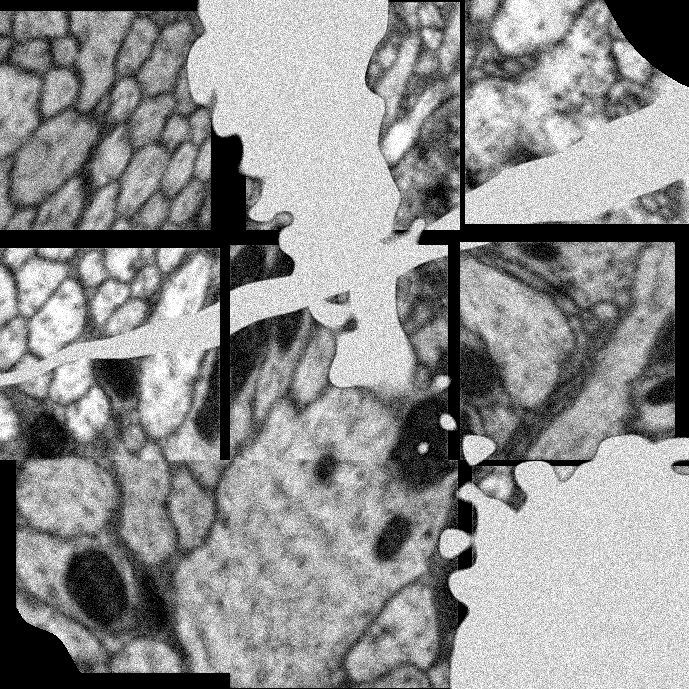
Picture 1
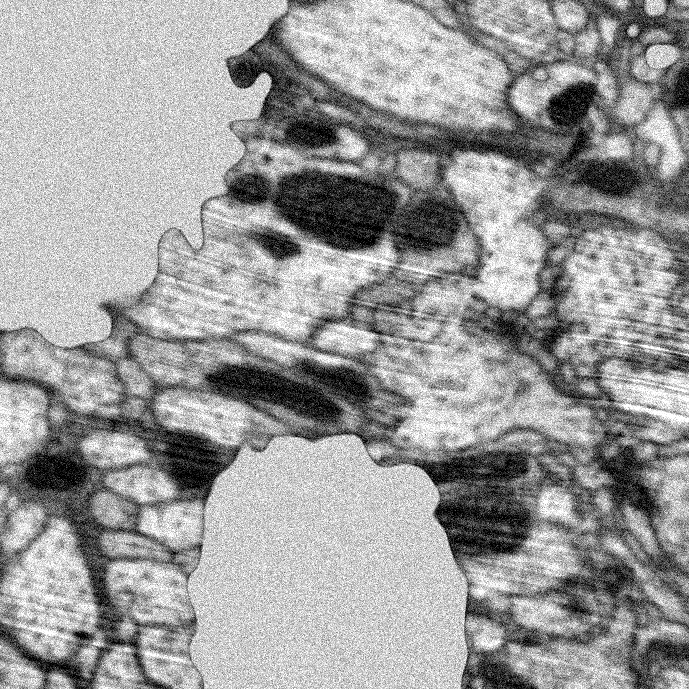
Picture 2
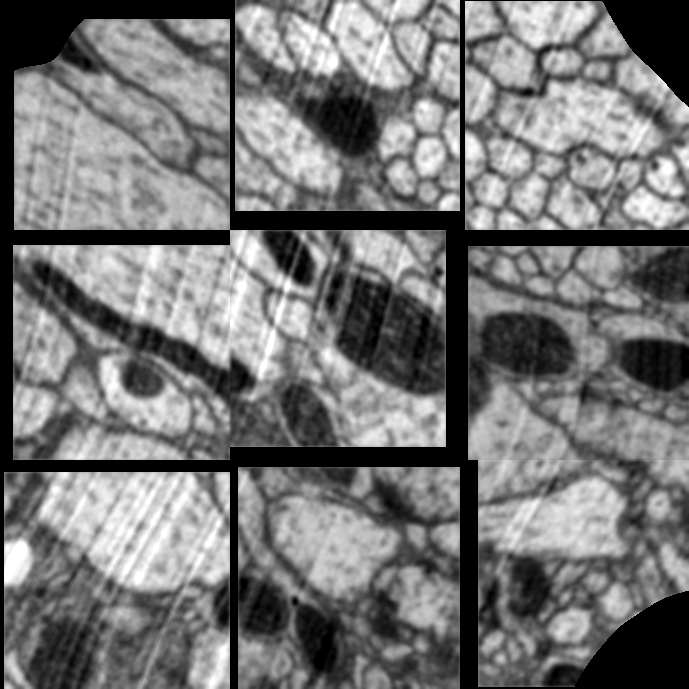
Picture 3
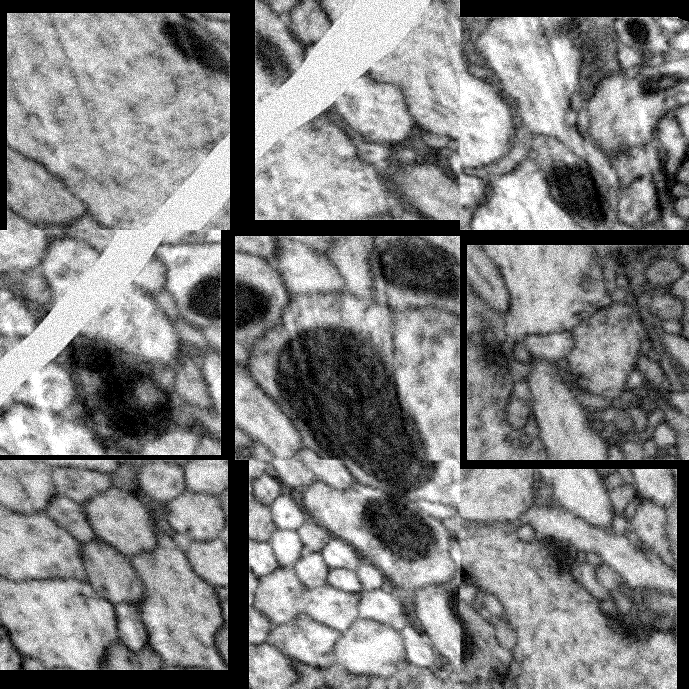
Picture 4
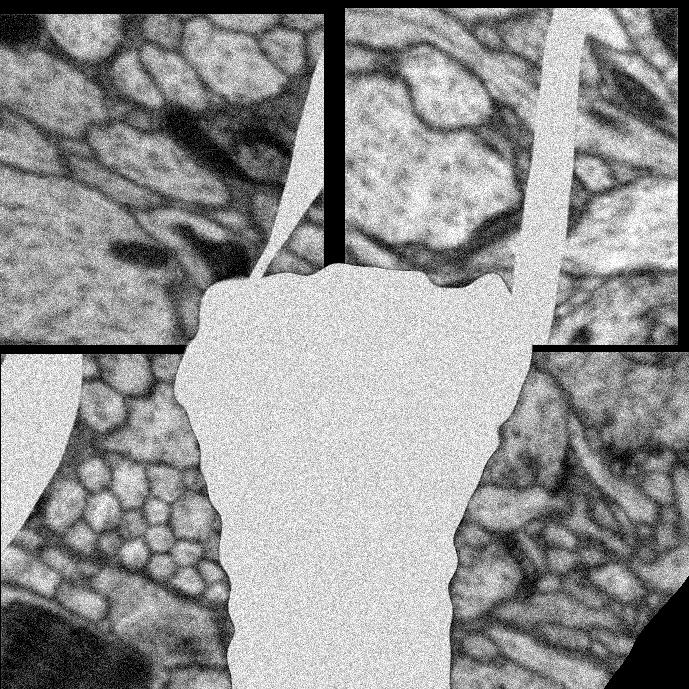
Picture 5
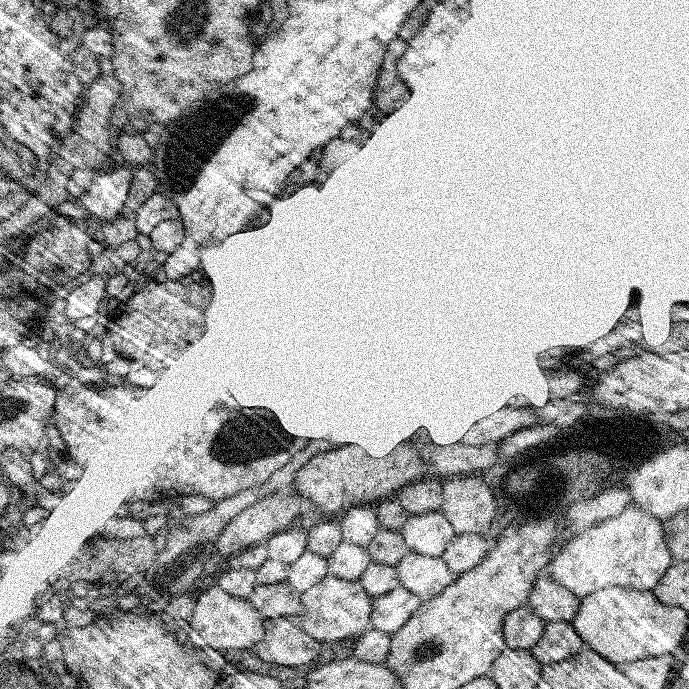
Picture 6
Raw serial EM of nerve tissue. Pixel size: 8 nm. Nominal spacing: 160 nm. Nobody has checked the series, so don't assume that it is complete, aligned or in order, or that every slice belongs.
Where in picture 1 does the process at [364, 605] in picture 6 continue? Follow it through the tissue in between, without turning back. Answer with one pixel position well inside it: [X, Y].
[150, 119]

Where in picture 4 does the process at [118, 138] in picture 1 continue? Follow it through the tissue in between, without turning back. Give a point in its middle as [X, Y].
[212, 562]

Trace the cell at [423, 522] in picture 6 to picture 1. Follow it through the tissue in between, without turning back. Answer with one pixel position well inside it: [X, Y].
[121, 259]

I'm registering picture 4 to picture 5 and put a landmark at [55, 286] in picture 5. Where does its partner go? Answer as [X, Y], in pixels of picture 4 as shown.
[186, 134]

